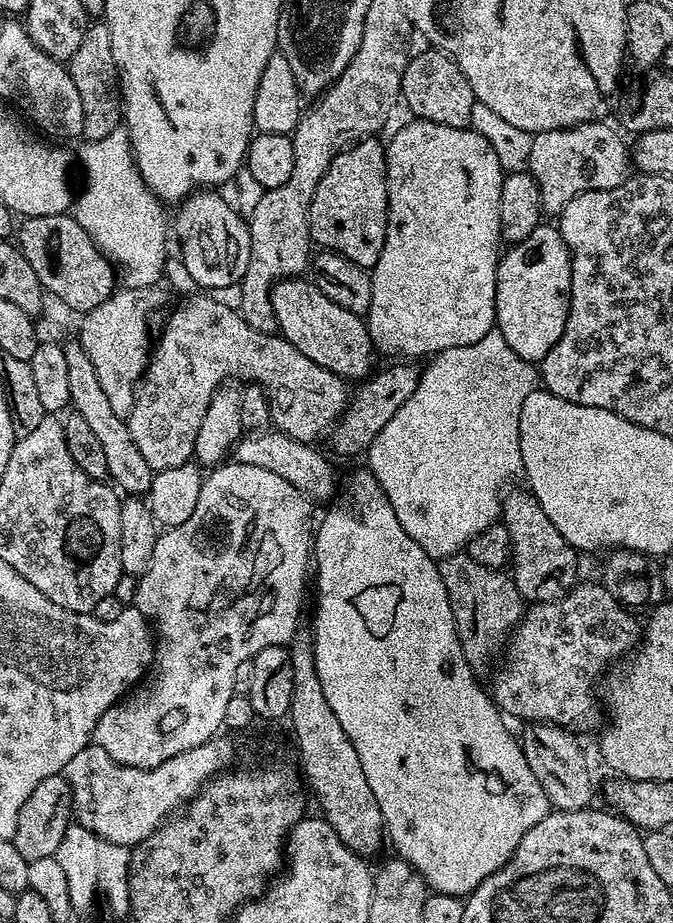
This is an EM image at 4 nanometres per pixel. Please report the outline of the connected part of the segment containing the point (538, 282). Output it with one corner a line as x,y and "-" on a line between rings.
541,222
534,234
522,238
522,242
511,245
501,255
496,265
496,323
495,327
506,338
510,350
518,354
518,358
539,362
554,350
554,342
562,338
562,330
566,330
568,307
572,301
572,256
568,252
566,242
562,238
559,227

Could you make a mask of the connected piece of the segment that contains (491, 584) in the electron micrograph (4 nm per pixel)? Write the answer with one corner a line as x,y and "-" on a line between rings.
467,551
455,552
452,556
445,556
439,561
442,582
446,586
446,598
450,598
450,610
454,614
454,626
460,639
460,645
464,651
466,662
474,670
481,670
492,659
506,648
506,643
512,635
512,629
520,622
526,607
525,601
516,589
516,584
512,581
511,575
507,571
490,566
482,566
482,562
474,562

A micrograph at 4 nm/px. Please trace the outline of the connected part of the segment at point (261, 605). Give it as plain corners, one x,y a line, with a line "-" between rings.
225,462
213,467
204,477
202,491
198,493
198,503
194,506
194,514
182,522
182,526
165,528
156,537
154,554
150,558
150,566
138,579
135,607
150,621
154,629
154,671
147,682
141,683
132,689
127,696
117,700
98,722
92,731
94,743
114,762
122,766
134,766
135,768
153,768
166,758
174,758
174,754
182,754
186,750
194,750
194,746
202,746
207,740
217,735
216,731
224,728
226,718
226,702
234,695
234,670
239,663
258,654
258,650
266,650
266,646
291,645
297,631
296,622
300,618
300,602
304,594
304,579
310,576
310,553
314,548
314,528
308,525
312,520
313,501
305,496
302,490
298,490
286,482
286,478
278,478
270,470
262,470
262,466
246,466
235,462

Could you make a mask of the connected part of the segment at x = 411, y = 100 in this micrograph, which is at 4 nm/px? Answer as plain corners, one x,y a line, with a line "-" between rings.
428,50
420,52
409,59
406,70
402,74
400,96
402,104
412,111
411,115
418,120
438,122
442,126
467,128
472,123
472,109
478,101
474,90
470,90
470,82
466,82
466,74
447,52

